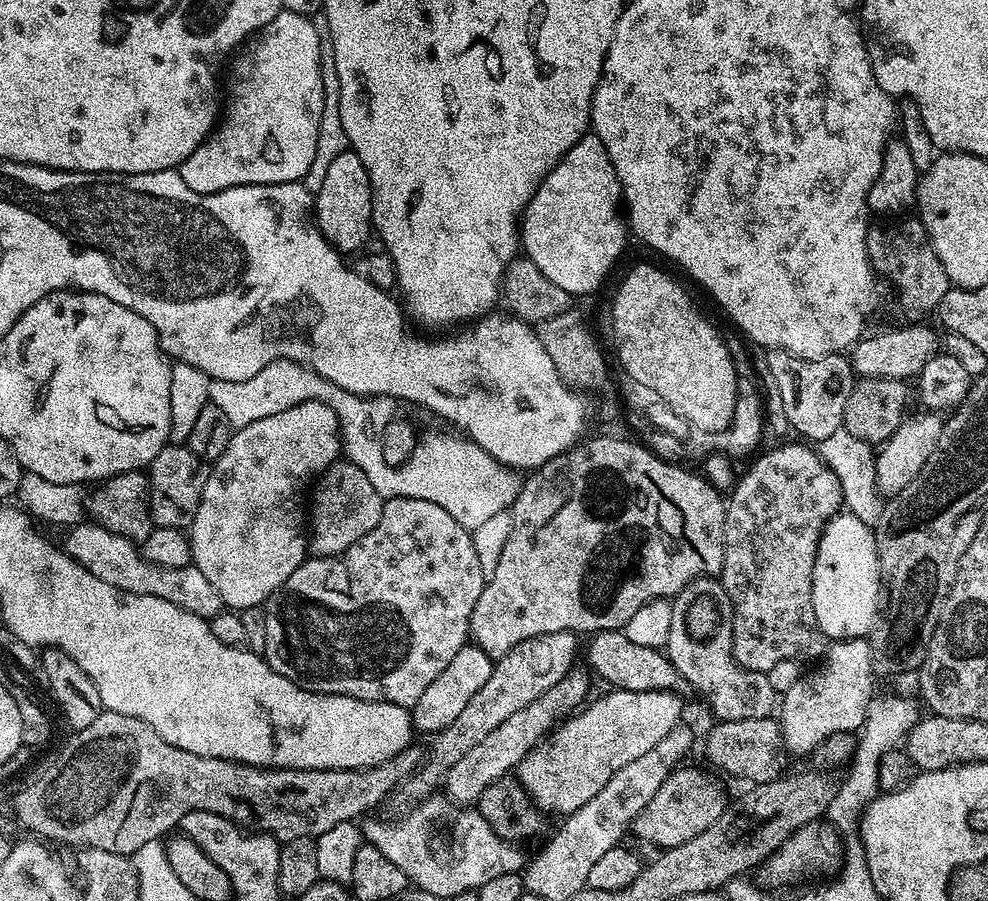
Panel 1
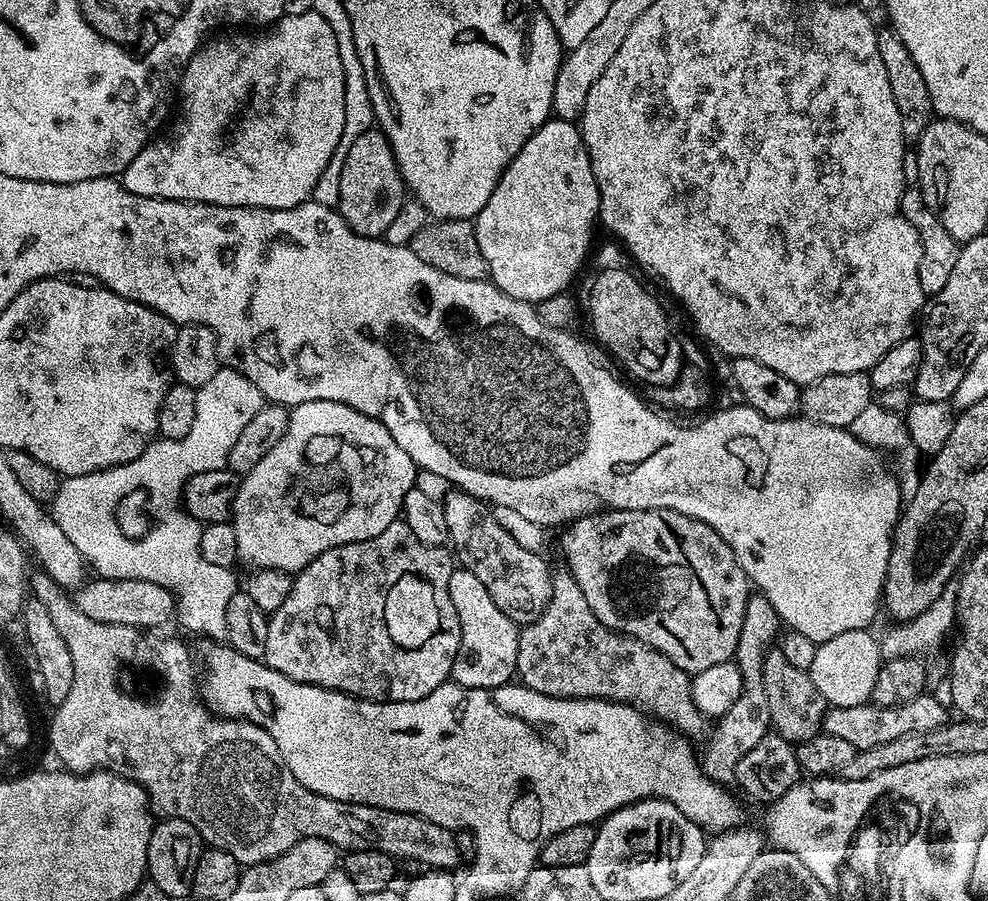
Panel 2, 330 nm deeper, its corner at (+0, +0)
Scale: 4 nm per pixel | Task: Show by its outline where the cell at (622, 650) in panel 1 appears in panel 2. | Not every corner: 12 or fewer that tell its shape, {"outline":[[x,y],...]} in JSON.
{"outline":[[442,503],[459,567],[518,626],[552,597],[543,555],[518,546],[492,508]]}

